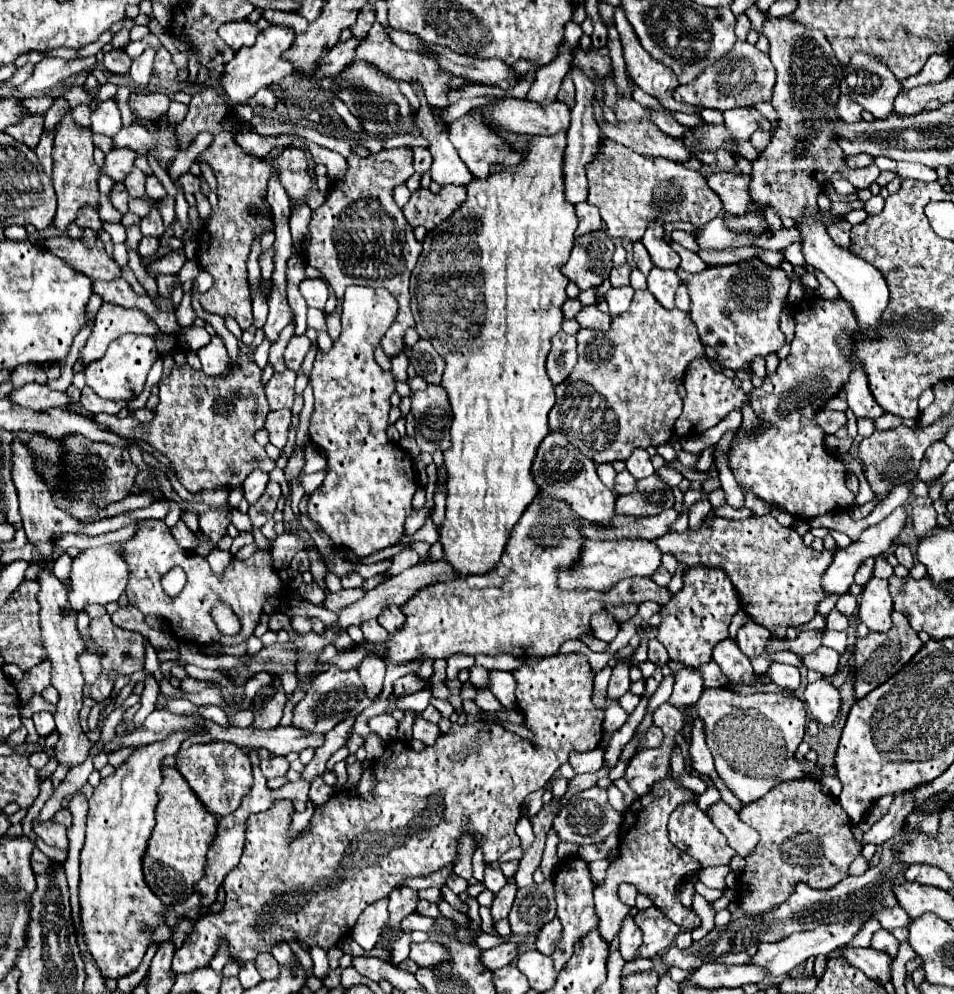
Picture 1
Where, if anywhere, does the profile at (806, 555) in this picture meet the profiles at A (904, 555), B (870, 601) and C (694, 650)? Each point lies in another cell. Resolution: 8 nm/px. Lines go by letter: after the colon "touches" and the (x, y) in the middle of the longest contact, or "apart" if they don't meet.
A: apart
B: apart
C: touches (728, 576)

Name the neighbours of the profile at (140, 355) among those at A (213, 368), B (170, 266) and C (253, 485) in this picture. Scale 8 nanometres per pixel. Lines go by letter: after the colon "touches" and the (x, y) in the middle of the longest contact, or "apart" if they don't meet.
A: apart
B: apart
C: apart

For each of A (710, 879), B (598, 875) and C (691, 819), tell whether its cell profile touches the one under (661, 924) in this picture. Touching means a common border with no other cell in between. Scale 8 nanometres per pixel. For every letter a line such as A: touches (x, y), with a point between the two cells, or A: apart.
A: apart
B: apart
C: apart

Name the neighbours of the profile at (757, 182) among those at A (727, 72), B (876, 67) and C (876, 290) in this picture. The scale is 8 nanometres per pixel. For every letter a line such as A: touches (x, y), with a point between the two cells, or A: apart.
A: touches (775, 75)
B: touches (840, 80)
C: touches (804, 213)

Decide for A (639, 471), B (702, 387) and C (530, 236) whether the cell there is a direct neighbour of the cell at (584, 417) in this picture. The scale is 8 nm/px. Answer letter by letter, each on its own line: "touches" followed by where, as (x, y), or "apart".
A: touches (634, 449)
B: touches (688, 364)
C: touches (550, 410)

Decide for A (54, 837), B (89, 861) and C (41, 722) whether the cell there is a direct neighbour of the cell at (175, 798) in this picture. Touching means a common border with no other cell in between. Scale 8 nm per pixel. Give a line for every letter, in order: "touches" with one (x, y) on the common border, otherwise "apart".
A: apart
B: touches (148, 841)
C: apart

